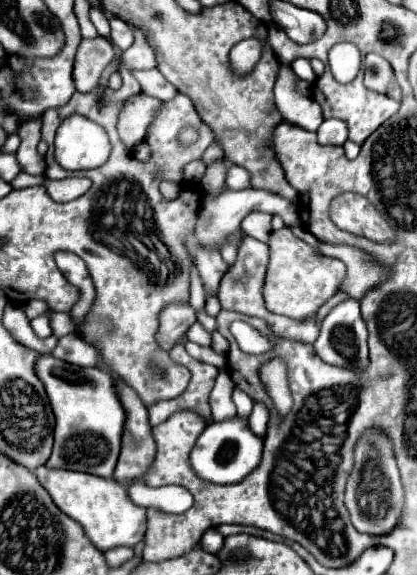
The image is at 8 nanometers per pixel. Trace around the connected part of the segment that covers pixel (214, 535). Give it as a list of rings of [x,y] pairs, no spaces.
[[[208,529],[208,531],[202,535],[200,543],[202,543],[202,547],[204,547],[208,553],[218,553],[218,551],[222,549],[222,545],[224,545],[224,537],[222,537],[216,529]]]

